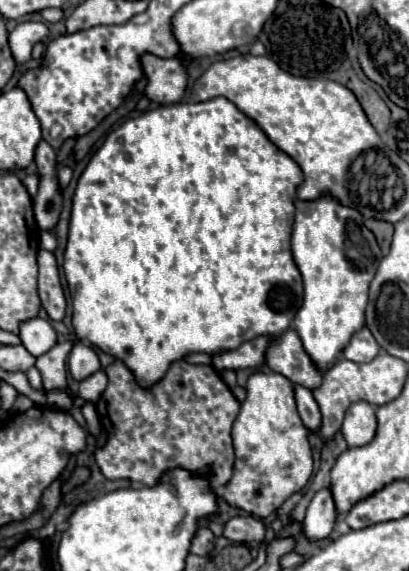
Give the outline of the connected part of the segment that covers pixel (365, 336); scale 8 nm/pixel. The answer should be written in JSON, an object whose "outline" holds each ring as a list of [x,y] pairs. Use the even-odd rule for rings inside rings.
{"outline":[[[363,326],[359,332],[355,332],[343,350],[343,356],[351,362],[371,362],[379,354],[379,344],[375,342],[373,334]]]}

